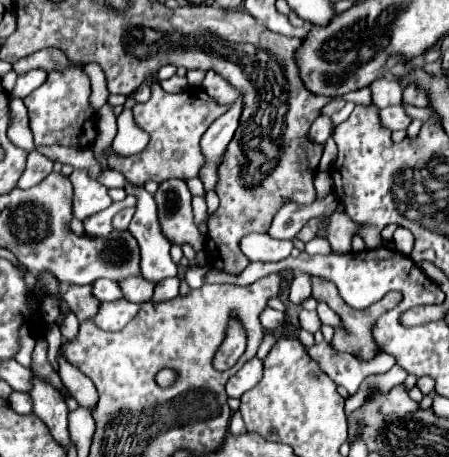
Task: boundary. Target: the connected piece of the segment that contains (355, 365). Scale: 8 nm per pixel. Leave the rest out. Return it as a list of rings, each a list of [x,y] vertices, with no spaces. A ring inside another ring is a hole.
[[[314,333],[316,345],[308,349],[308,355],[320,365],[320,369],[336,383],[342,385],[350,395],[354,395],[360,383],[374,373],[386,373],[394,367],[396,359],[388,353],[378,353],[372,361],[360,363],[360,359],[348,353],[336,353],[330,343],[322,339],[322,333]]]

